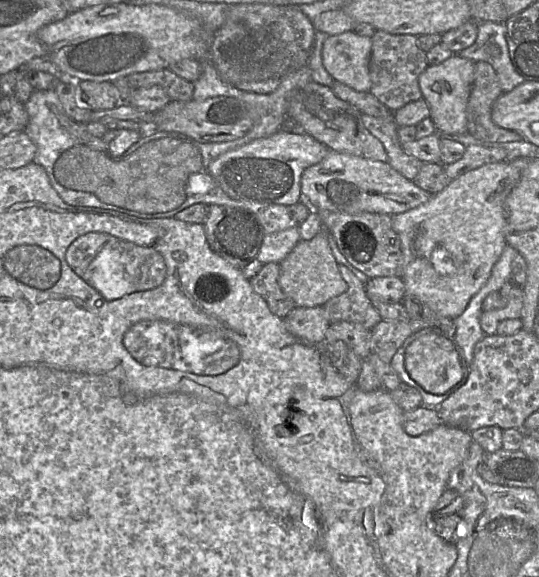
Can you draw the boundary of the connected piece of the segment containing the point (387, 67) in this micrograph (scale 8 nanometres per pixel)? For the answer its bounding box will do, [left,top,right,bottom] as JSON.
[369,30,428,112]

